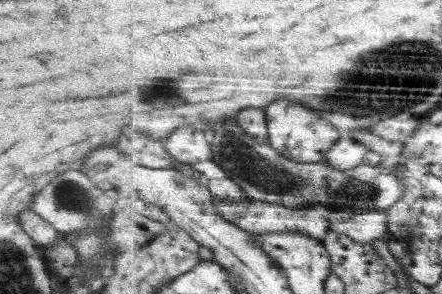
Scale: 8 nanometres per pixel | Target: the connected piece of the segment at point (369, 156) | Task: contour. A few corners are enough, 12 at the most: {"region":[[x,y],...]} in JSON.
{"region":[[348,136],[322,162],[340,171],[382,165],[384,155]]}

